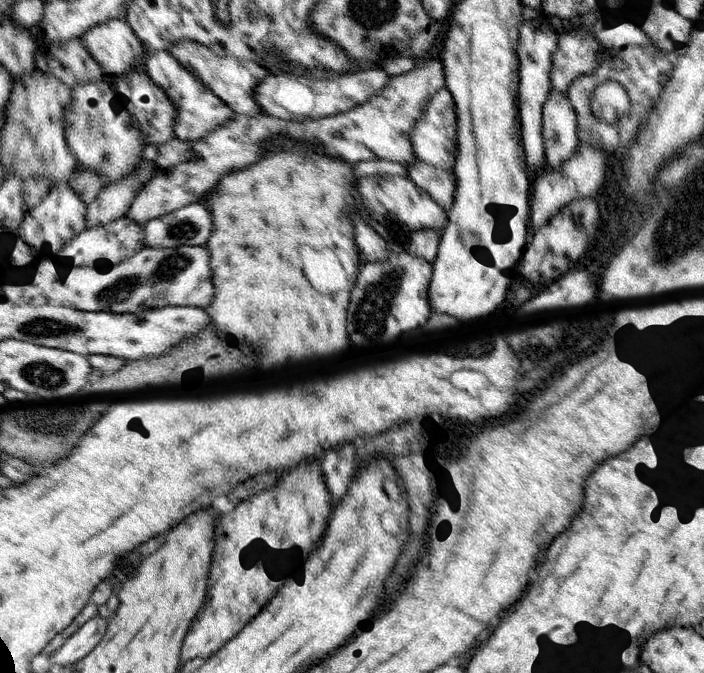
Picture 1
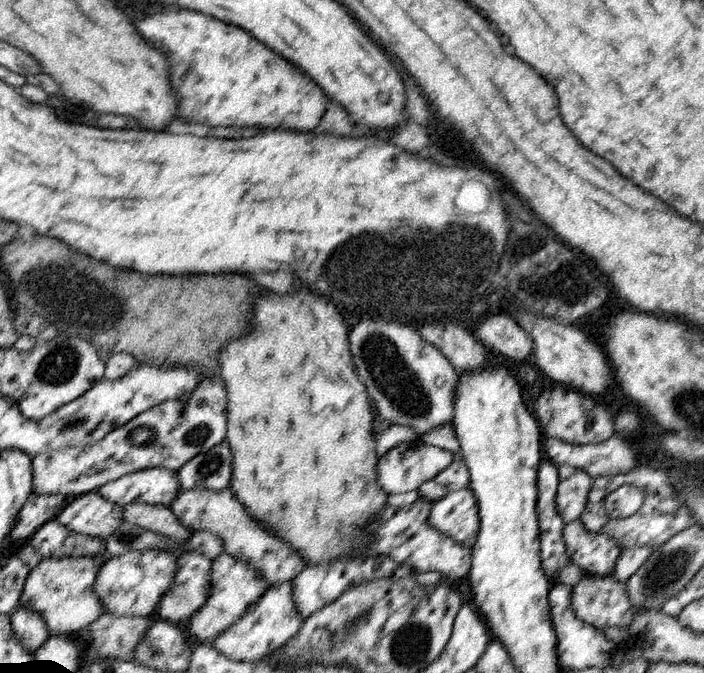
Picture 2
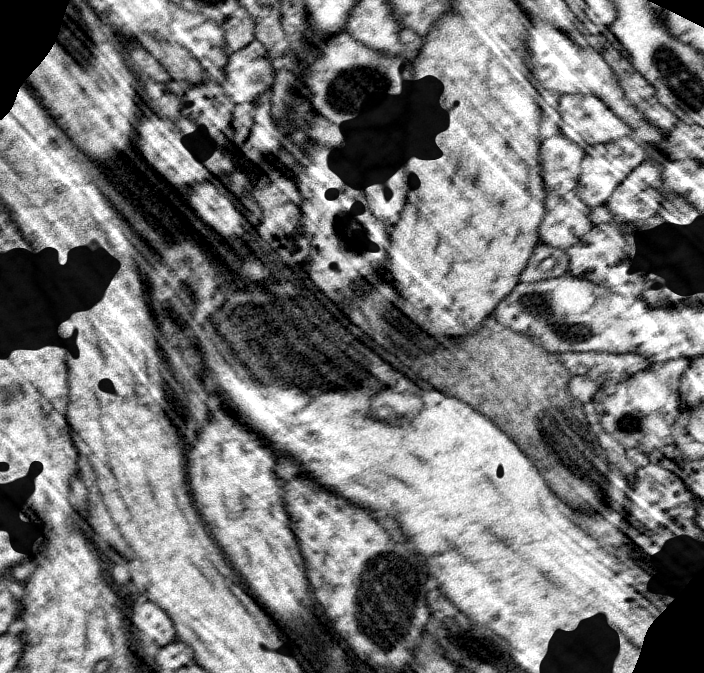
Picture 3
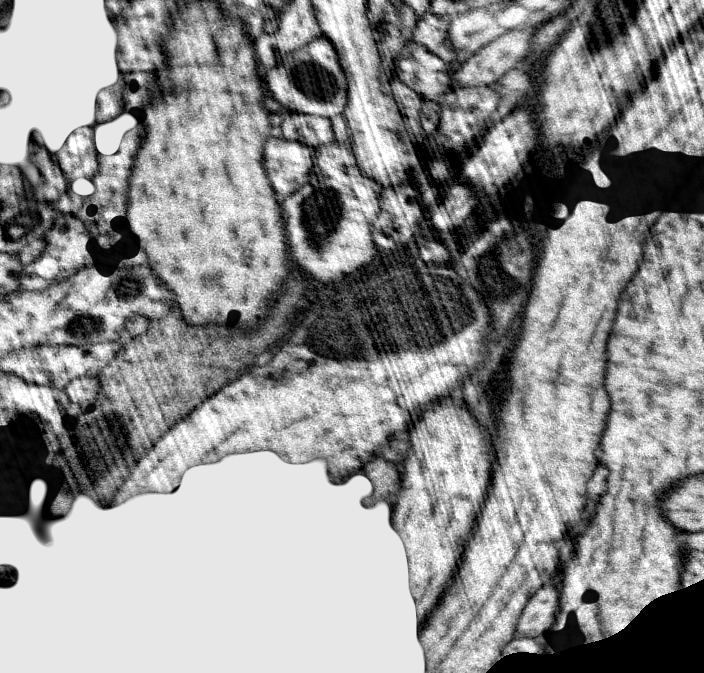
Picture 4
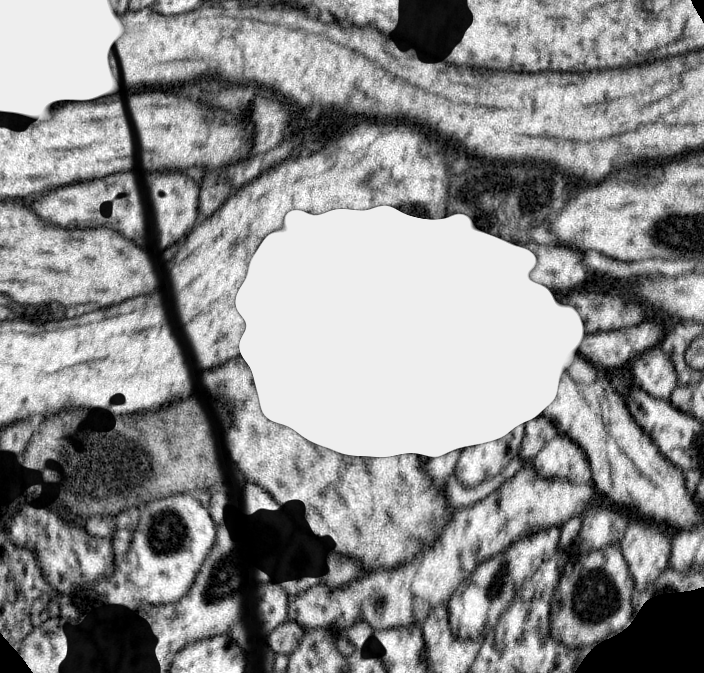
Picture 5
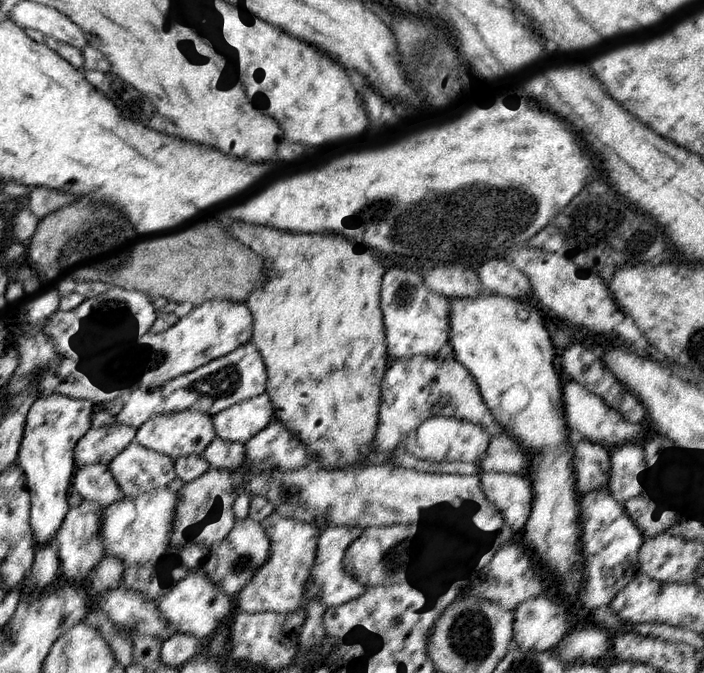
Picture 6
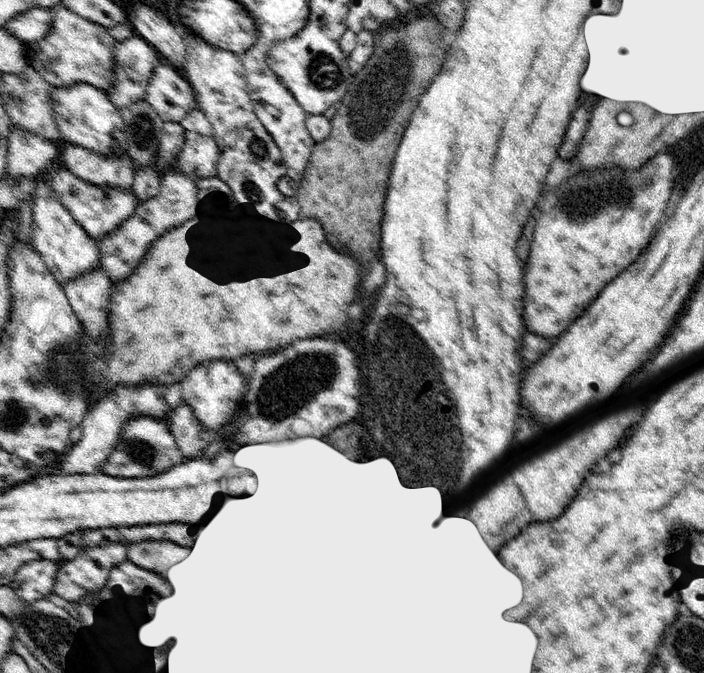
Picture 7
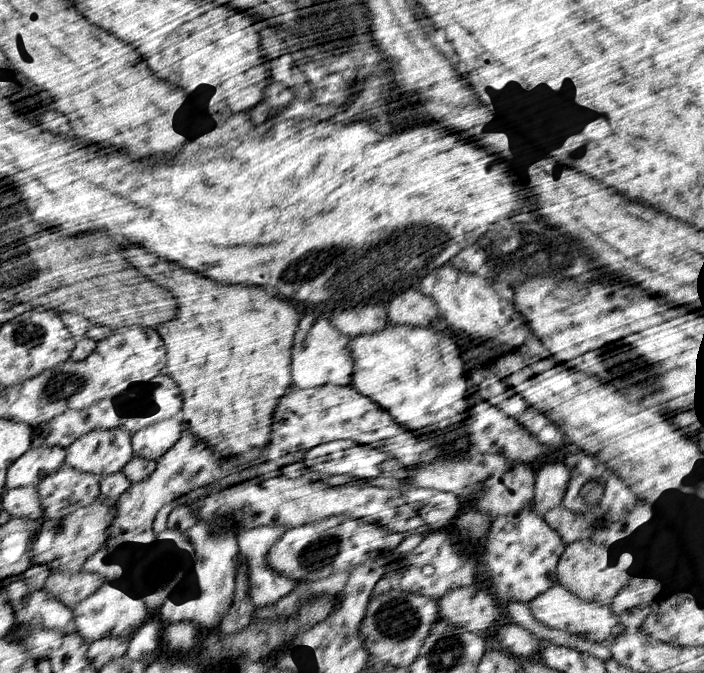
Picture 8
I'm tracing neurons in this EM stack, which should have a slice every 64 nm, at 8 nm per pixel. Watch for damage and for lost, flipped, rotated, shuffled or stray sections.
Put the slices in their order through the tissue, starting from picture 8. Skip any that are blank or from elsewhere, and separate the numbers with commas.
8, 6, 5, 1, 2, 7, 4, 3

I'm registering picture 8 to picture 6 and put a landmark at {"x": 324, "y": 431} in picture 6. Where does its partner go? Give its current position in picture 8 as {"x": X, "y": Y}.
{"x": 229, "y": 448}

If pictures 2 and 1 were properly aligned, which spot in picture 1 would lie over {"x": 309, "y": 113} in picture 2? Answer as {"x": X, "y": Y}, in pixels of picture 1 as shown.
{"x": 316, "y": 480}

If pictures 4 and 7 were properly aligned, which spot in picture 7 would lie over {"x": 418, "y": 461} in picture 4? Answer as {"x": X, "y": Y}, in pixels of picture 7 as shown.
{"x": 542, "y": 365}

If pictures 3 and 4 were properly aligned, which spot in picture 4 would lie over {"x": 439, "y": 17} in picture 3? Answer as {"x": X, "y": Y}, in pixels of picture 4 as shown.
{"x": 240, "y": 4}

